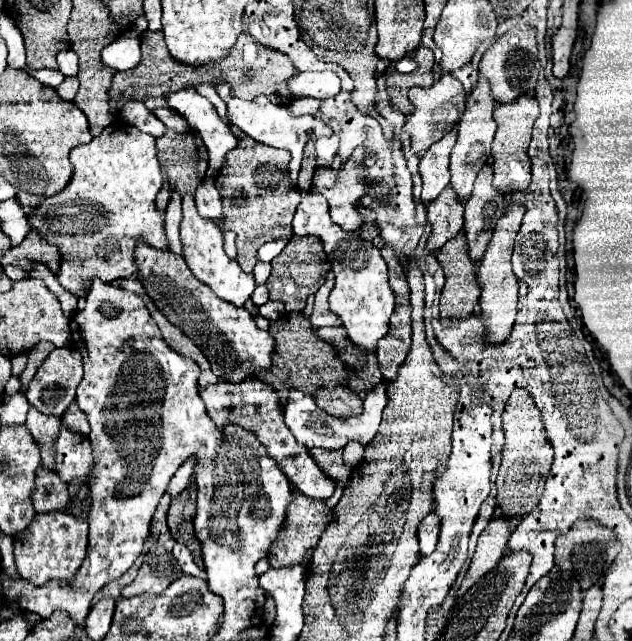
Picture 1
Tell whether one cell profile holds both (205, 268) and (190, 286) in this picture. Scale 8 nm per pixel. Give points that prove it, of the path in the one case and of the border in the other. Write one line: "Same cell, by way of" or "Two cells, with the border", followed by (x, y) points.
Two cells, with the border (182, 254), (192, 274), (200, 278), (205, 285), (211, 287), (221, 299), (230, 301), (233, 305), (239, 307), (245, 306)

